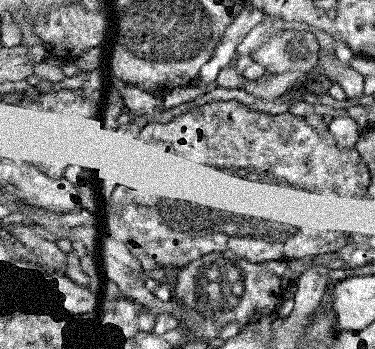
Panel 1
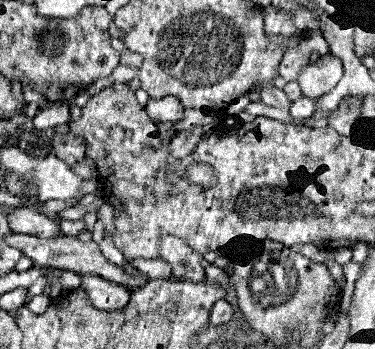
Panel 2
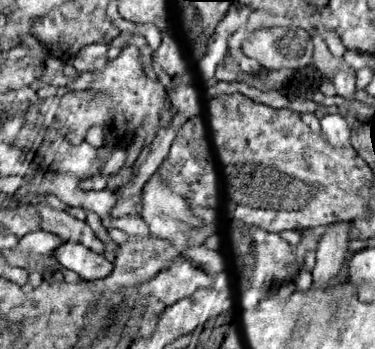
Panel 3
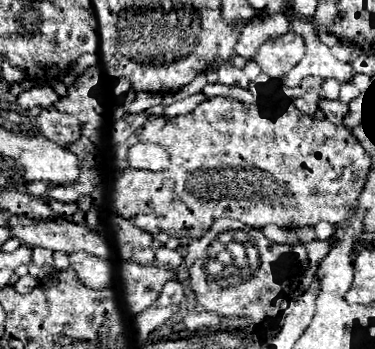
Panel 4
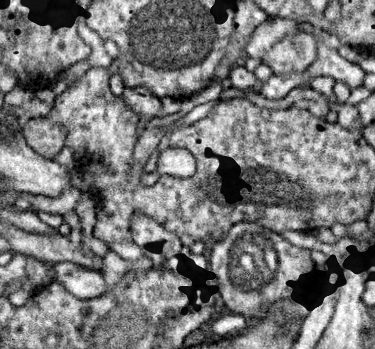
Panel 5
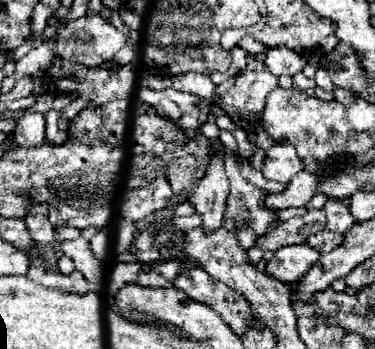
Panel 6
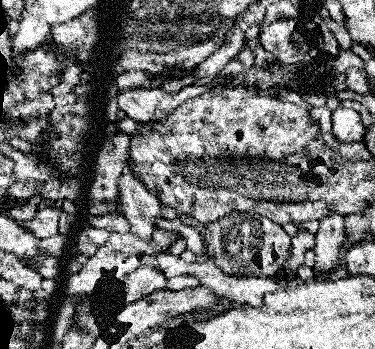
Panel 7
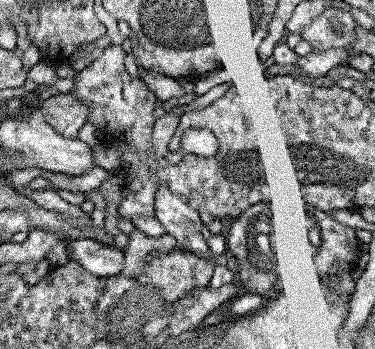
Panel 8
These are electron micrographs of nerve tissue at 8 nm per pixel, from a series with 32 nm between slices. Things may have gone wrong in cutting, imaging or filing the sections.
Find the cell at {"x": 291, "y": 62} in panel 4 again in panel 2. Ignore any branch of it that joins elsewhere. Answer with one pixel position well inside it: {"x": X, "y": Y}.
{"x": 319, "y": 79}

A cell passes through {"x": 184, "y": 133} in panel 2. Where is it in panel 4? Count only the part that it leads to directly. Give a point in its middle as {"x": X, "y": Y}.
{"x": 124, "y": 129}

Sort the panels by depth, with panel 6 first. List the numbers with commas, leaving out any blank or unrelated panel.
6, 7, 3, 1, 8, 5, 4, 2

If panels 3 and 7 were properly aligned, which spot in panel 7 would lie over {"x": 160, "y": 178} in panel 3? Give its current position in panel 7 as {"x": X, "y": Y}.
{"x": 132, "y": 181}

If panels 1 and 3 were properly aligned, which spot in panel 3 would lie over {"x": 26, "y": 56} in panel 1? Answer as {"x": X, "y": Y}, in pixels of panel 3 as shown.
{"x": 24, "y": 60}

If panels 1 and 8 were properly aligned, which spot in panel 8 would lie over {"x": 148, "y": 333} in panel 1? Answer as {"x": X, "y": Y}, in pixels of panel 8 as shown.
{"x": 205, "y": 286}

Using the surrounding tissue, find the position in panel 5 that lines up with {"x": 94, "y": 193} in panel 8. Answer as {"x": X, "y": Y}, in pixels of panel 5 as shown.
{"x": 71, "y": 215}

